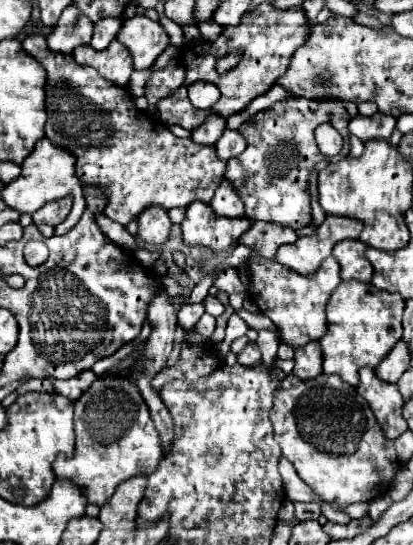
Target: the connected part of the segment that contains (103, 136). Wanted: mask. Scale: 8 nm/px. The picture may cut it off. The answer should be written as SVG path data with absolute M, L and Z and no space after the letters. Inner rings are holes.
M28 36L22 42L22 48L38 58L42 66L48 72L48 84L46 84L46 110L48 110L48 122L46 122L46 138L50 138L54 144L66 148L72 152L78 162L76 162L76 172L82 182L82 186L100 186L108 192L108 206L104 214L126 226L132 218L136 218L144 208L158 204L166 210L176 208L176 206L188 206L194 200L200 202L210 202L214 196L214 190L220 186L224 172L226 172L226 162L216 158L214 146L198 146L190 138L178 138L174 136L168 126L156 126L146 114L142 114L130 94L106 82L96 70L80 66L74 62L74 58L66 56L66 66L58 68L54 56L46 56L48 48L36 50L36 40L44 40L44 36Z

